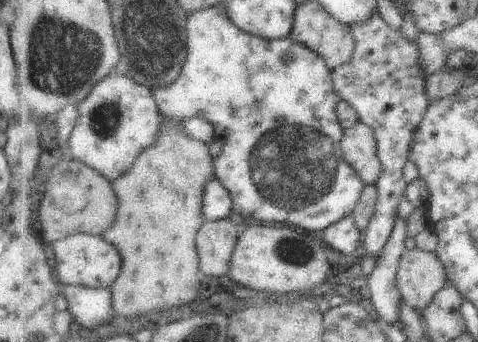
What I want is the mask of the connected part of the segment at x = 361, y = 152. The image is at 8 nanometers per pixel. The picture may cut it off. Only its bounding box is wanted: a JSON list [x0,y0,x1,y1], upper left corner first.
[342,120,385,185]

